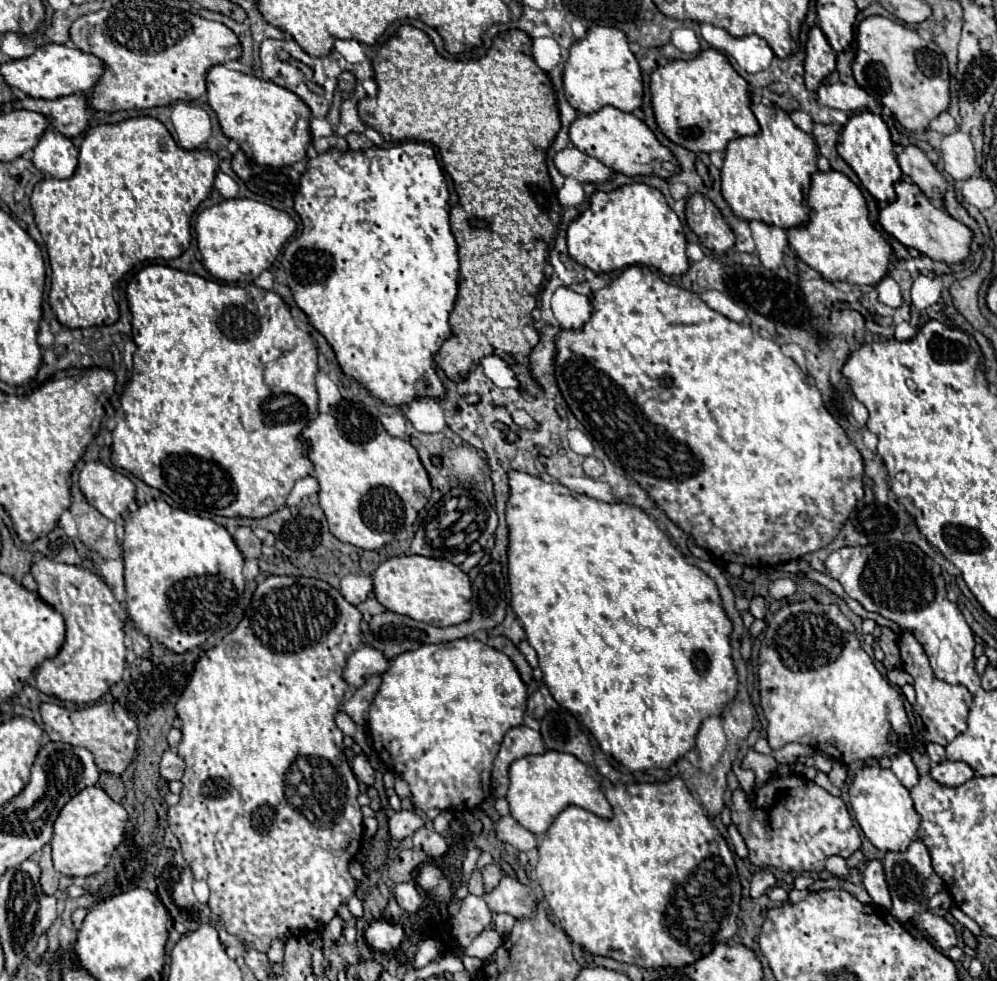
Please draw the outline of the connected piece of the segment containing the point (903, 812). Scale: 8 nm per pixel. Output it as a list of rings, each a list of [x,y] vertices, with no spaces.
[[[864,765],[860,771],[856,771],[848,793],[854,819],[858,821],[870,843],[882,853],[902,851],[908,847],[910,841],[918,837],[920,817],[914,811],[910,791],[898,781],[898,777],[890,769],[884,769],[880,765]]]

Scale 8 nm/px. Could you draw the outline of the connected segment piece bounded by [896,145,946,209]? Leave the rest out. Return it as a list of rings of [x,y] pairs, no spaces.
[[[908,145],[896,155],[896,161],[898,161],[902,173],[906,177],[910,177],[910,181],[920,187],[920,191],[932,201],[932,205],[942,209],[942,197],[946,191],[946,181],[936,171],[936,167],[926,159],[924,151],[920,151],[914,145]]]

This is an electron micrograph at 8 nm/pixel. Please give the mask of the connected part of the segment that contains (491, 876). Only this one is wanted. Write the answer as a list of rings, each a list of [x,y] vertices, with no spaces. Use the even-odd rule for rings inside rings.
[[[486,865],[480,873],[482,873],[482,879],[484,879],[484,889],[486,889],[486,893],[490,893],[500,883],[502,871],[496,865]]]

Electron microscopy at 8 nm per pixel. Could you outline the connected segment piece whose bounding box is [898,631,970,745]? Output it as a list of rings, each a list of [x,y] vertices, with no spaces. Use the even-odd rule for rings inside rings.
[[[902,631],[898,637],[898,647],[900,647],[900,661],[902,661],[902,669],[906,673],[912,675],[914,683],[914,691],[916,691],[916,703],[912,705],[912,711],[916,717],[922,719],[926,731],[930,733],[932,743],[938,745],[946,745],[950,743],[956,735],[964,733],[966,729],[966,717],[968,717],[968,689],[964,685],[950,685],[946,681],[940,681],[934,677],[928,657],[922,649],[922,645],[914,639],[914,635],[910,631]]]

